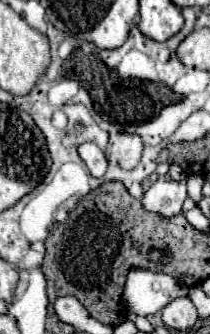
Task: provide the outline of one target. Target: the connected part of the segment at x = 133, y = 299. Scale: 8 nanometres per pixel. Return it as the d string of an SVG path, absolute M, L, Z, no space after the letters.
M133 268L127 274L123 304L127 312L133 312L137 316L151 316L155 312L161 312L171 300L181 296L187 296L187 288L173 276Z

